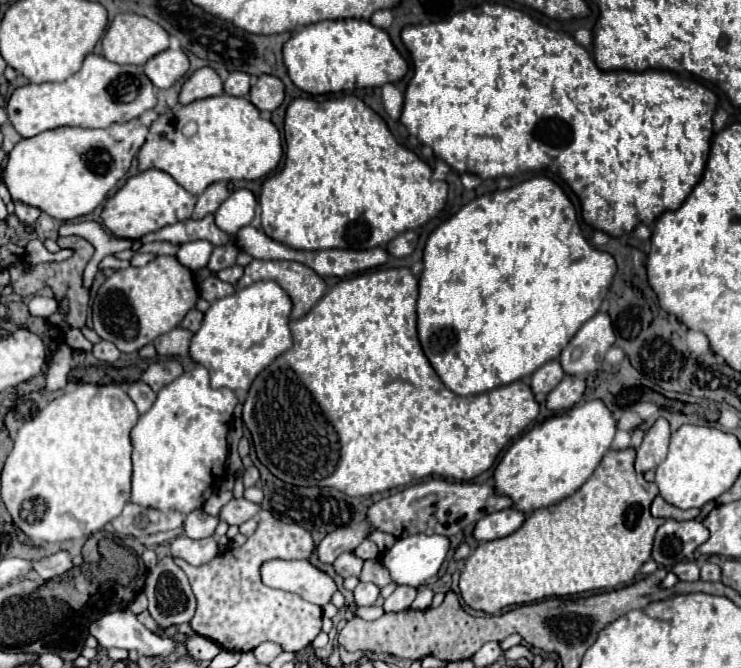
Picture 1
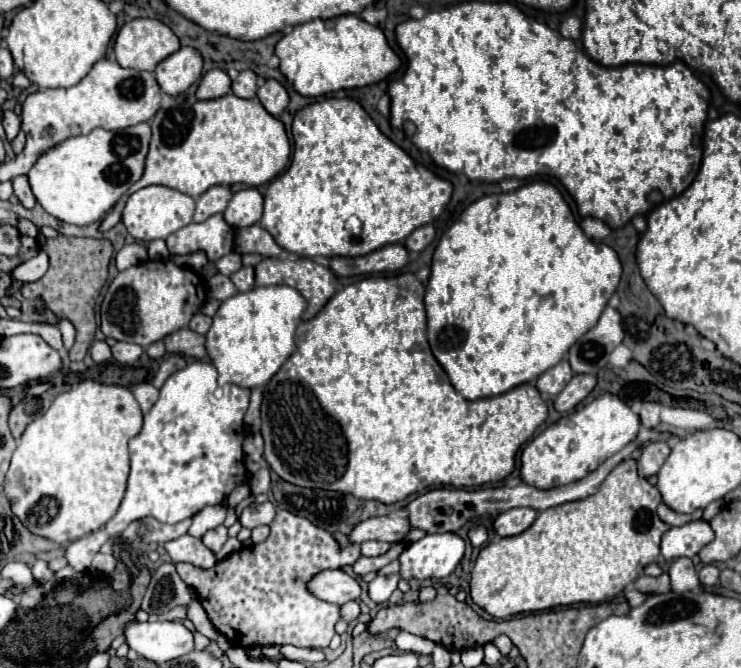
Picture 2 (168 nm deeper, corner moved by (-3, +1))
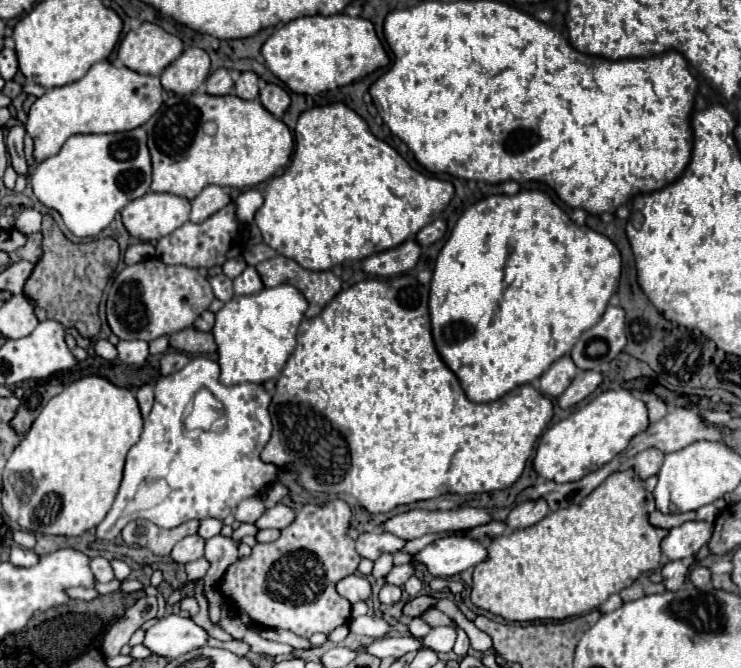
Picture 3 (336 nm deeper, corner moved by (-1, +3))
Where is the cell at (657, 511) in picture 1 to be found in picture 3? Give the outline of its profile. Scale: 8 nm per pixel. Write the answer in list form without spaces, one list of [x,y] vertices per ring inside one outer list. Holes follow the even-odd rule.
[[[655,510],[651,516],[649,516],[649,522],[653,526],[659,526],[659,528],[675,528],[675,526],[681,526],[683,522],[687,520],[695,520],[695,512],[685,512],[685,514],[663,514],[659,510]]]

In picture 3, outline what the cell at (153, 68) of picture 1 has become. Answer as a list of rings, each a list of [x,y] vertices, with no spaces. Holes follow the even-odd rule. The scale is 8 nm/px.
[[[189,46],[183,54],[161,72],[161,84],[175,94],[187,94],[199,88],[209,74],[209,56],[197,46]]]

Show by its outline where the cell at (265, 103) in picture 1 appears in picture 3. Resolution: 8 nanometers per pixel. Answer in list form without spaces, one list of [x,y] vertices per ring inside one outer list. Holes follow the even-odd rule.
[[[267,84],[261,92],[259,92],[259,100],[261,104],[275,116],[275,118],[281,118],[283,112],[287,110],[291,98],[289,94],[279,86],[279,84]]]

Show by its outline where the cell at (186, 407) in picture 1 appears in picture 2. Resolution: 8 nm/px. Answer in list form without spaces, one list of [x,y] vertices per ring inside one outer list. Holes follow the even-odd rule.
[[[193,362],[167,378],[159,400],[145,414],[141,432],[129,442],[131,472],[125,498],[117,514],[97,532],[71,542],[65,550],[69,566],[83,572],[99,548],[119,536],[129,522],[153,516],[163,524],[177,524],[205,506],[223,504],[227,496],[247,482],[243,464],[243,416],[249,408],[249,390],[225,384],[219,390],[217,370],[211,362]]]

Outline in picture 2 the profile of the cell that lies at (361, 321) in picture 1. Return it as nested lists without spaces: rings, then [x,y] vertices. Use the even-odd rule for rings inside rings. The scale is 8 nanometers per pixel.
[[[411,272],[397,274],[397,276],[371,276],[371,278],[363,278],[357,284],[345,286],[323,306],[323,310],[315,318],[301,322],[297,326],[295,330],[297,350],[295,354],[291,354],[291,358],[287,358],[281,370],[269,380],[269,384],[265,386],[263,404],[261,404],[261,418],[263,418],[261,436],[265,440],[265,460],[273,472],[277,472],[283,480],[295,486],[335,490],[343,494],[353,494],[355,498],[361,498],[361,500],[377,500],[383,504],[395,504],[405,500],[413,492],[421,492],[427,488],[439,488],[439,486],[471,488],[471,486],[483,486],[489,482],[501,482],[515,470],[515,454],[545,422],[547,404],[541,400],[541,394],[533,384],[521,384],[495,398],[485,398],[485,400],[481,398],[473,402],[465,400],[453,388],[445,370],[435,360],[427,344],[427,336],[425,336],[427,316],[425,316],[423,296],[425,296],[425,286]]]

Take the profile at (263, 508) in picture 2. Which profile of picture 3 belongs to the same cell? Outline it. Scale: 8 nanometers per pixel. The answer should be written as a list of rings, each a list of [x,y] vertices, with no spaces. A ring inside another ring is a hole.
[[[275,504],[273,508],[267,508],[263,512],[261,518],[257,518],[255,526],[261,528],[285,528],[285,524],[289,524],[289,520],[293,520],[295,512],[291,508],[287,508],[285,504]]]

